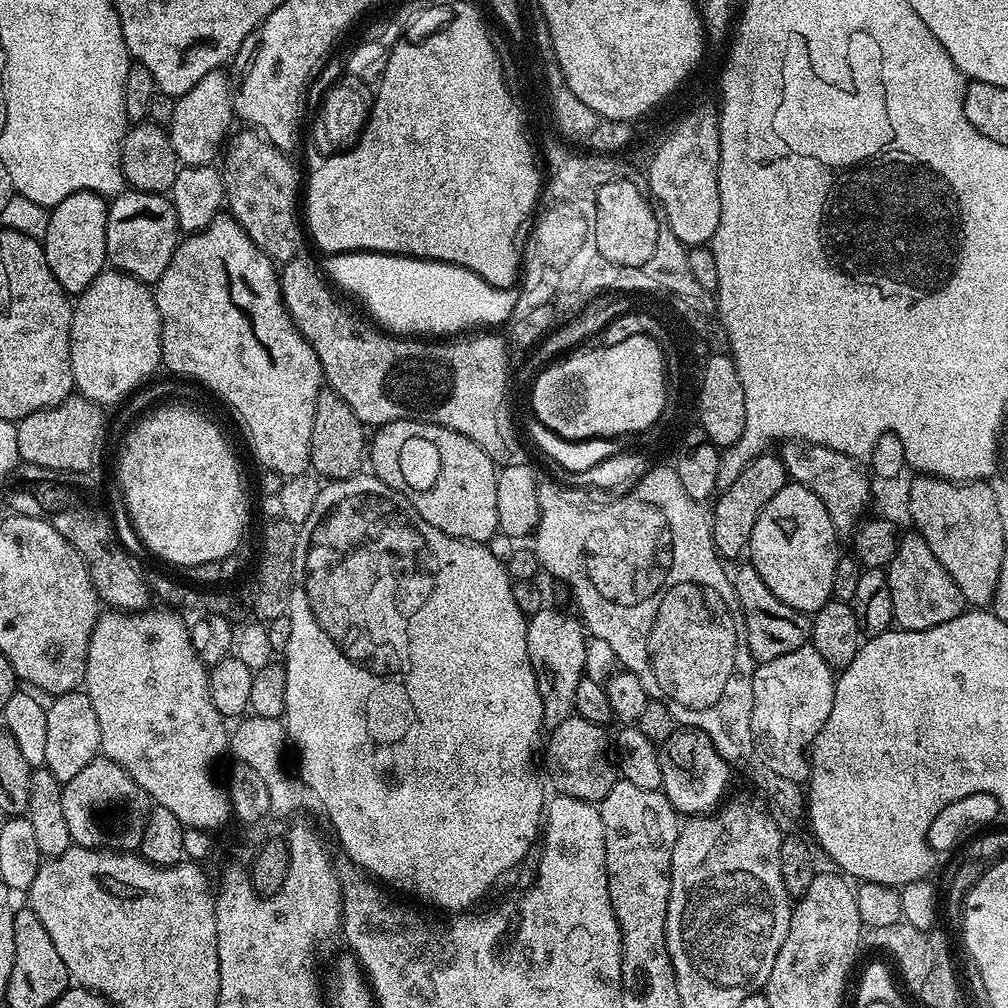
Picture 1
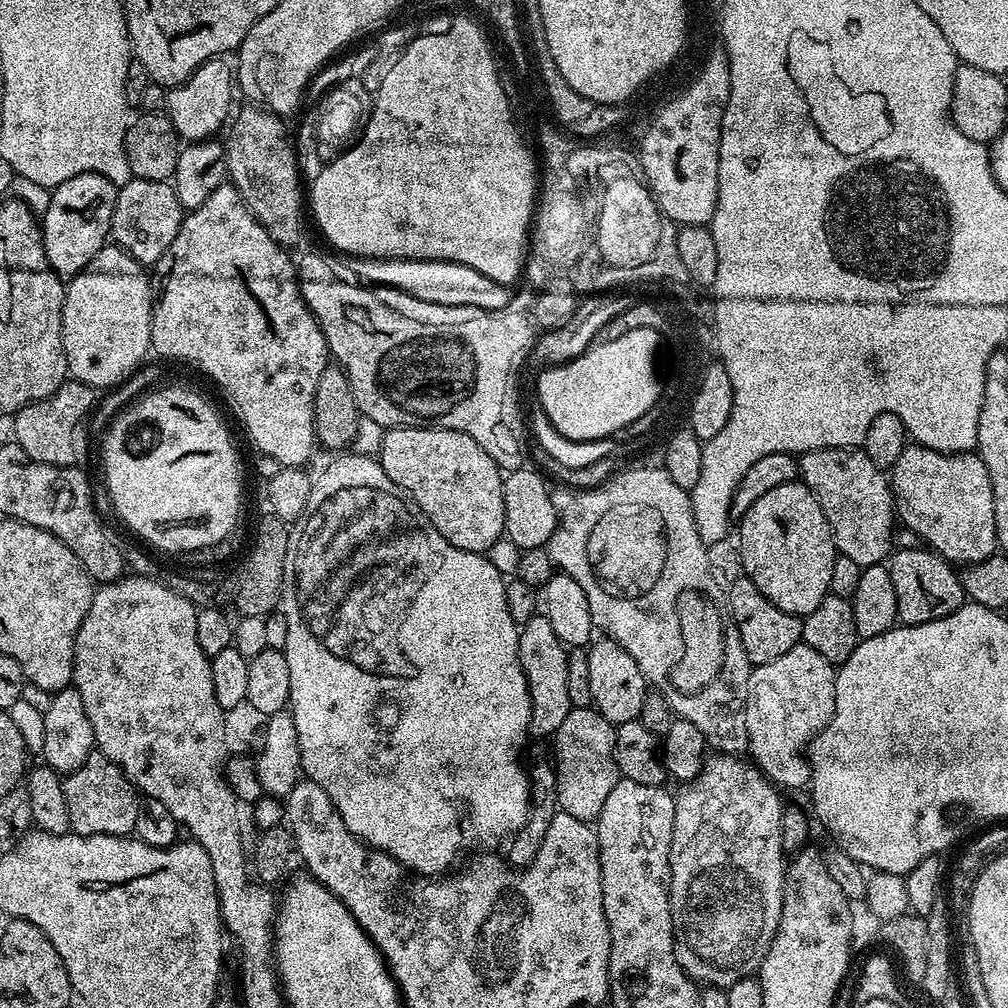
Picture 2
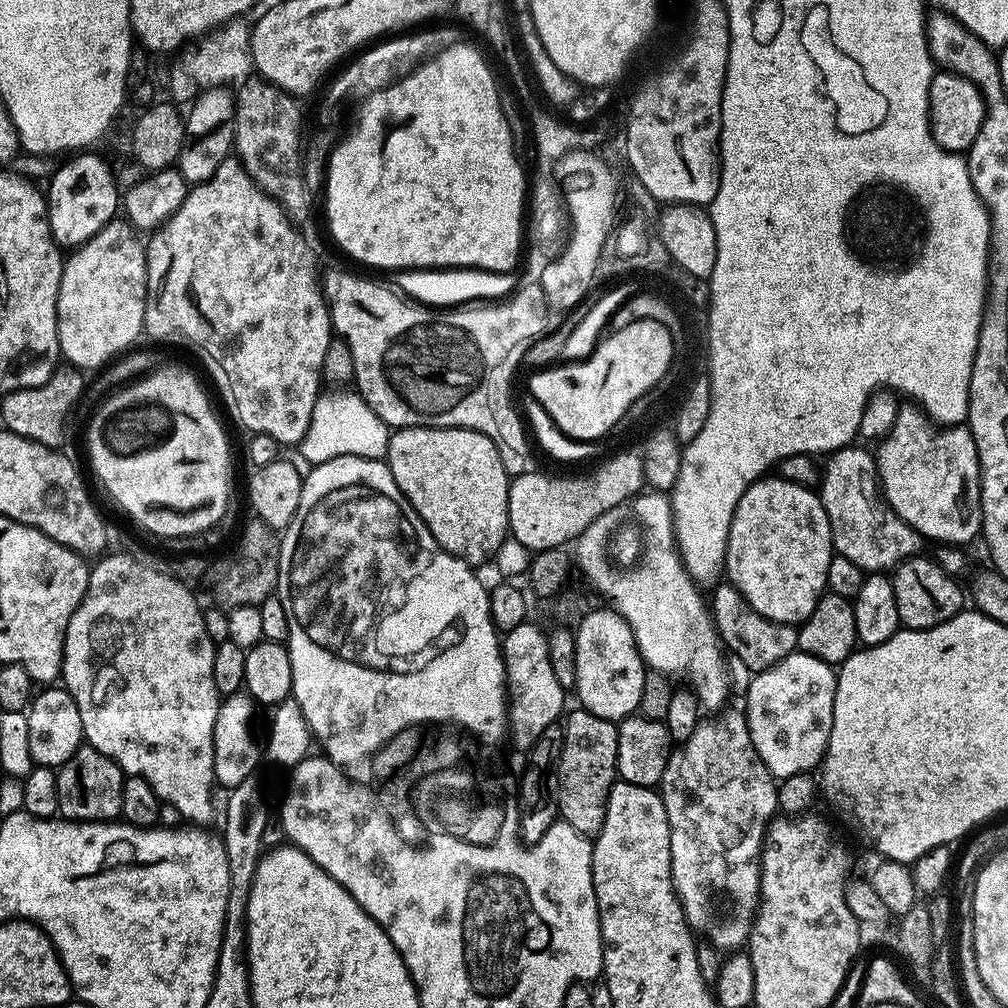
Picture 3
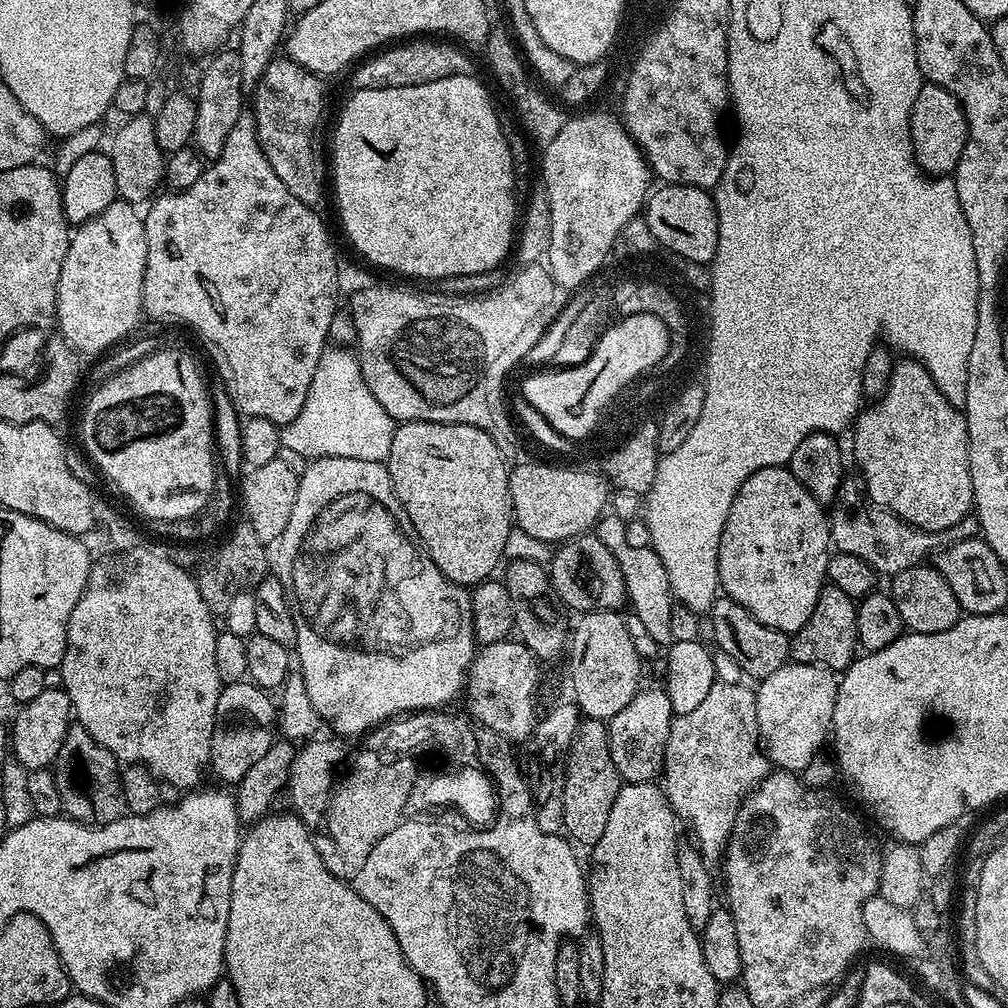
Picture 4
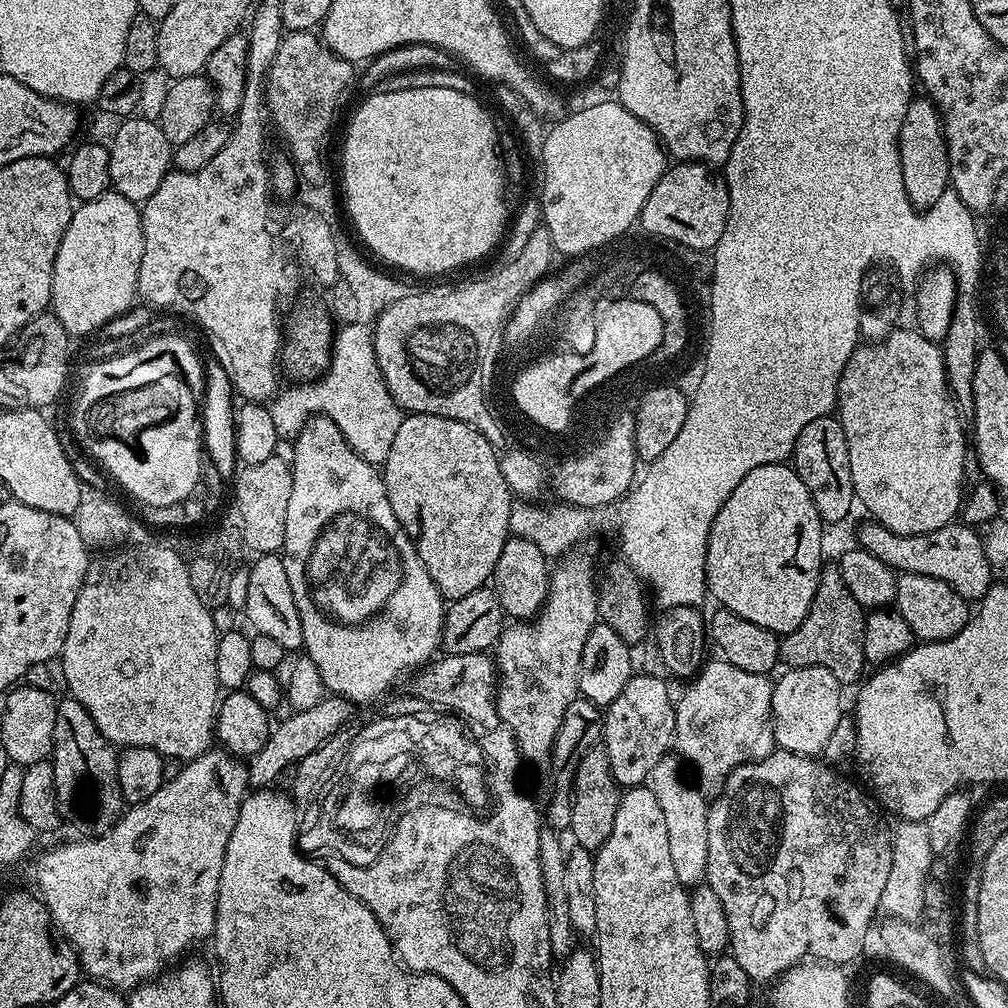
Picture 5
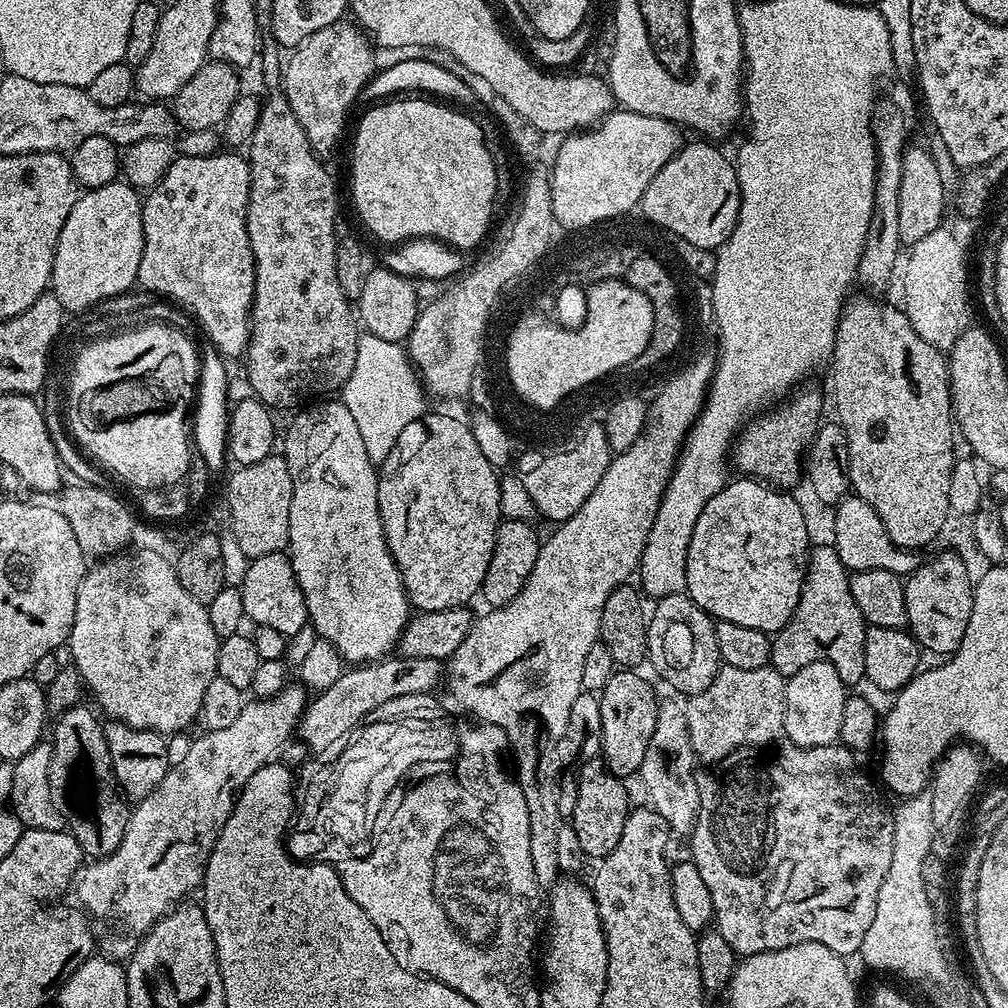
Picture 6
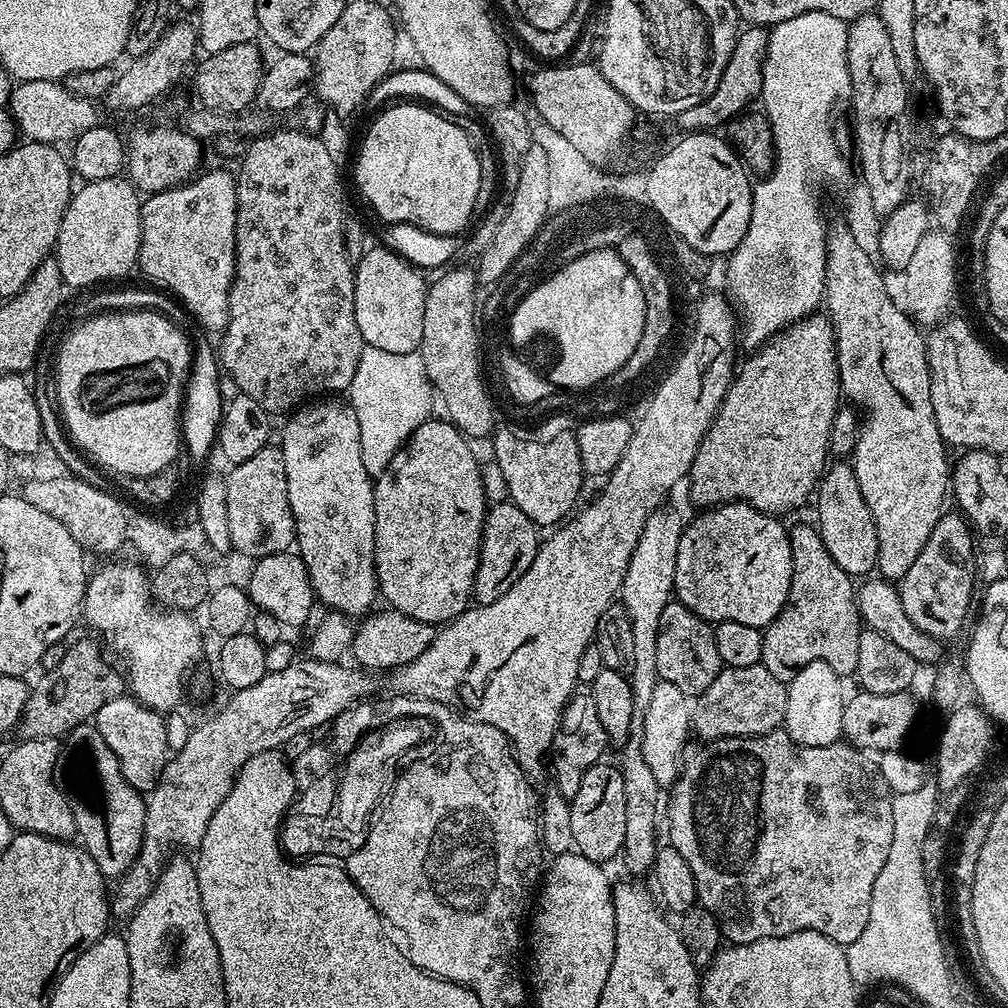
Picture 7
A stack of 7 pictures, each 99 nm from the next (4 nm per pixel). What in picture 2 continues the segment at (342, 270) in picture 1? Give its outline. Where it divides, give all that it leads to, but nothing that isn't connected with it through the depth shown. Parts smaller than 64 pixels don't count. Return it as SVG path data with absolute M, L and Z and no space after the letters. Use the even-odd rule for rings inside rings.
M356 258L350 267L356 271L361 281L376 286L400 288L431 304L461 304L475 308L506 308L513 303L513 289L507 284L499 284L478 270L467 268L465 264L449 264L439 260L377 260Z

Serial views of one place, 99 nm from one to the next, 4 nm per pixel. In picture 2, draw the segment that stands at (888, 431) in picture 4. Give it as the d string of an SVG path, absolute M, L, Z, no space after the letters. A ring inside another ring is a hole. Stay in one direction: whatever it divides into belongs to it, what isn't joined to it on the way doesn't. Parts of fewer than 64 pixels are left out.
M912 442L898 454L890 483L899 523L918 534L937 556L956 566L969 566L982 563L997 551L994 490L979 455L935 452Z

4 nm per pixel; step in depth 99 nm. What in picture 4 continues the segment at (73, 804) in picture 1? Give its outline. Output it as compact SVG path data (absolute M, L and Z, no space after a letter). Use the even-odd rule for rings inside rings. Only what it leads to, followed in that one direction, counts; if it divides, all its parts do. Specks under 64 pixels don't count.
M79 722L69 724L68 735L64 737L64 744L56 756L55 767L61 773L63 773L62 771L72 772L68 776L68 781L66 779L63 781L63 791L69 797L81 796L81 810L86 815L93 816L93 818L88 818L100 826L117 819L118 812L112 809L112 800L117 806L123 805L124 795L120 785L120 772L118 771L116 755L110 750L106 750L106 746L99 744Z

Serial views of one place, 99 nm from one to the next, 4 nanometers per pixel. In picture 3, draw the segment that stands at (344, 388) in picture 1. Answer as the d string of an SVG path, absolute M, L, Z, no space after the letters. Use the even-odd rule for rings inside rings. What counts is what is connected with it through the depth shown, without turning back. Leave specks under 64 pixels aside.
M325 271L322 276L322 287L324 297L328 300L328 313L332 319L332 331L341 340L345 340L350 346L350 354L354 357L354 388L359 392L382 418L382 422L387 424L389 429L398 428L469 428L478 430L486 434L498 446L498 454L502 458L502 466L506 466L509 477L516 477L523 472L531 472L537 467L536 460L532 457L532 452L528 449L530 445L530 436L526 431L525 421L518 411L517 405L512 405L512 375L516 372L516 367L522 364L527 351L530 350L533 343L543 339L549 334L553 327L552 316L554 310L546 302L546 294L542 290L540 283L536 285L519 285L511 296L505 296L503 300L495 302L480 302L477 304L461 304L454 308L434 308L431 304L420 304L412 297L404 295L397 290L391 283L379 284L376 280L367 280L364 276L355 276L352 272L328 272Z

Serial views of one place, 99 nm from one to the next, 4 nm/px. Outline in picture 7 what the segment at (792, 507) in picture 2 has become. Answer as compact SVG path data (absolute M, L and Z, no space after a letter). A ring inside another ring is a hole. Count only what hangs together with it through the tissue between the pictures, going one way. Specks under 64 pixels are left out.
M746 502L717 504L714 508L693 515L682 538L678 542L678 562L674 562L675 599L703 620L719 622L746 622L746 626L765 629L788 601L792 585L792 551L790 550L789 529L784 528L783 519L773 513L763 512Z

